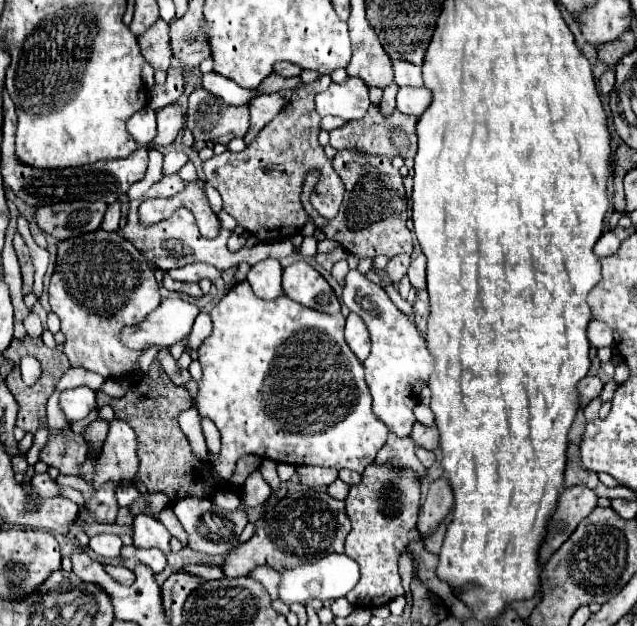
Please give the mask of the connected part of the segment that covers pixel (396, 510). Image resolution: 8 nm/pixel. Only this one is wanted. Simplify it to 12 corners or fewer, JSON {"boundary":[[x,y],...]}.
{"boundary":[[372,463],[346,497],[348,601],[404,595],[398,557],[416,527],[420,483]]}

